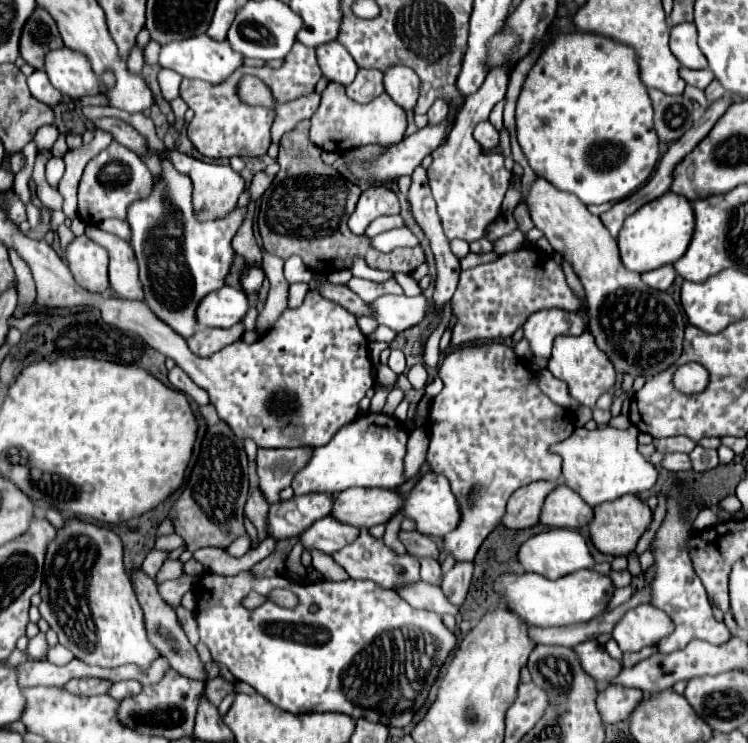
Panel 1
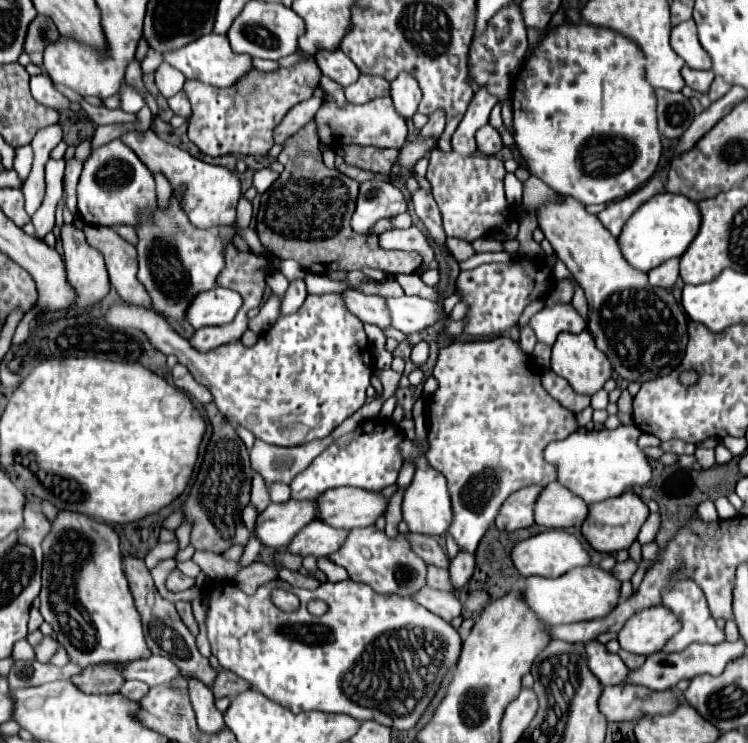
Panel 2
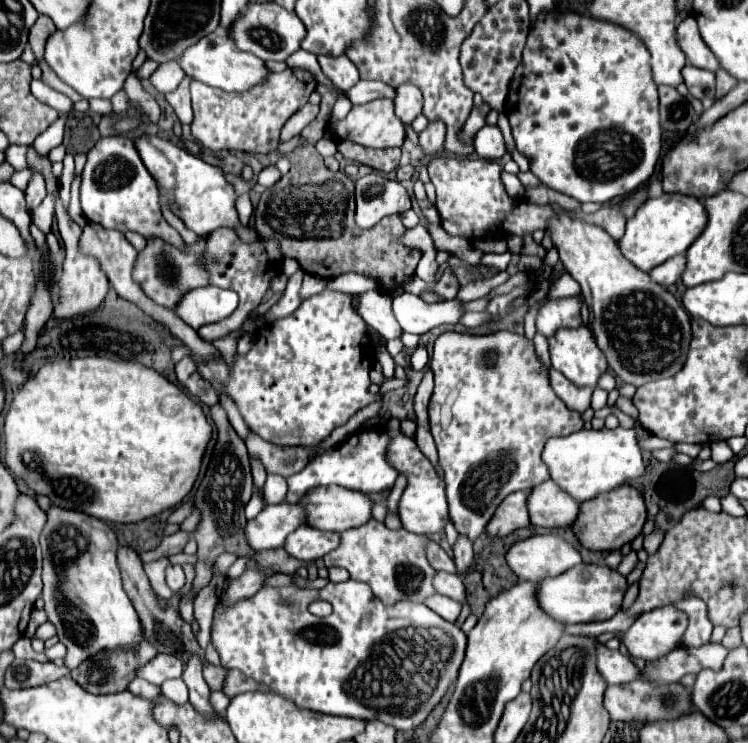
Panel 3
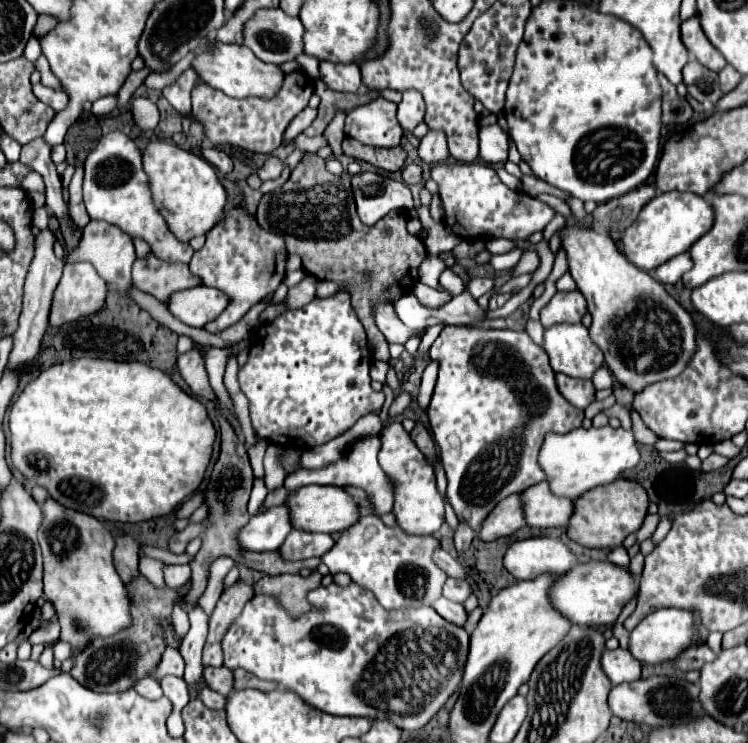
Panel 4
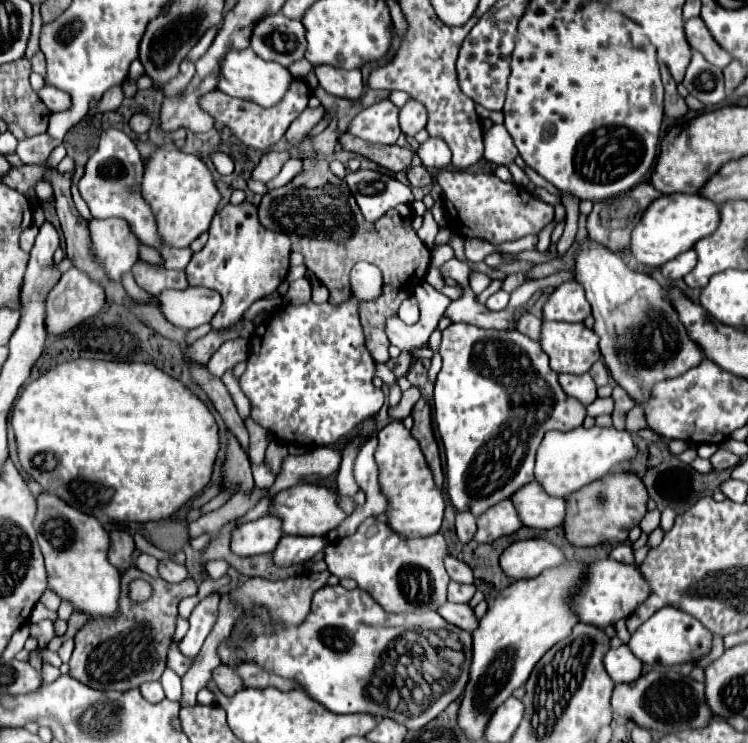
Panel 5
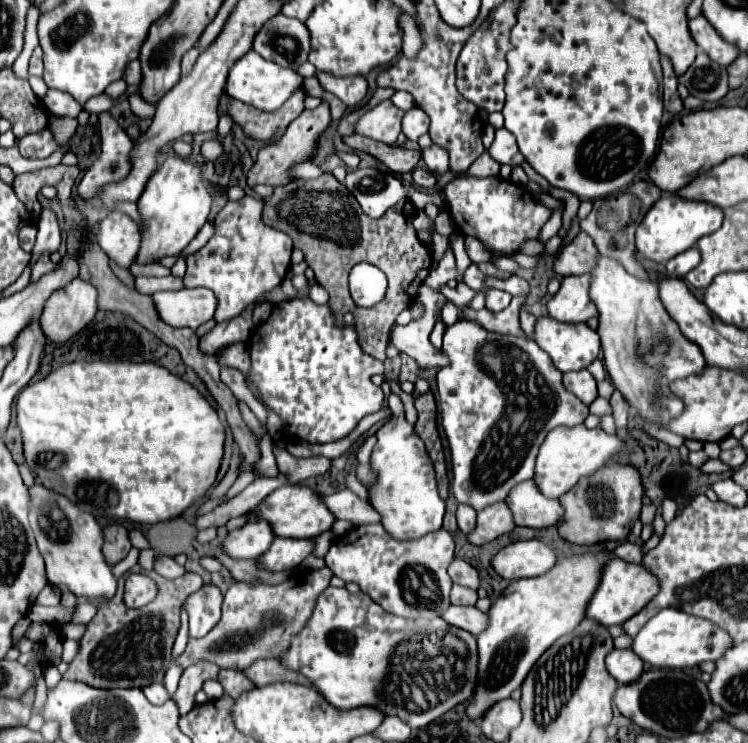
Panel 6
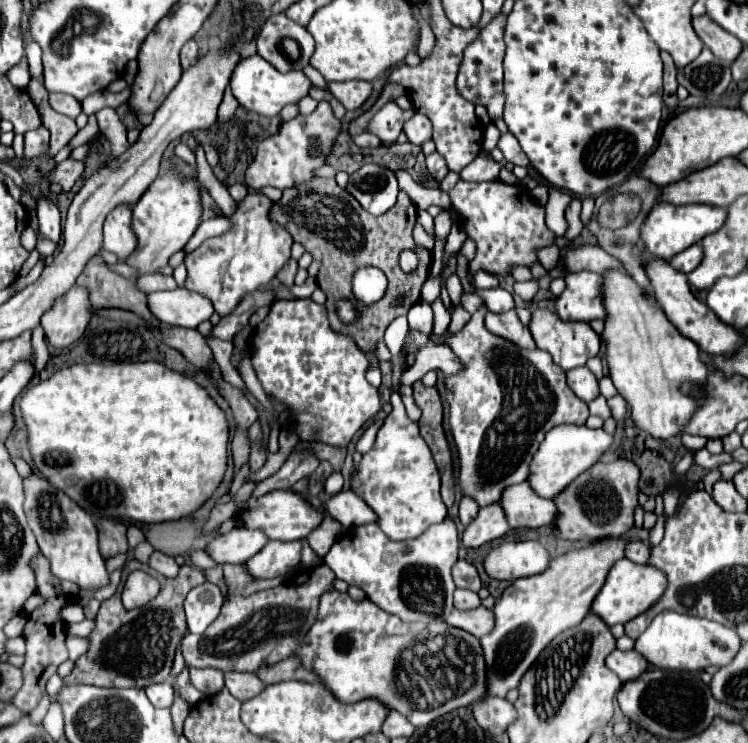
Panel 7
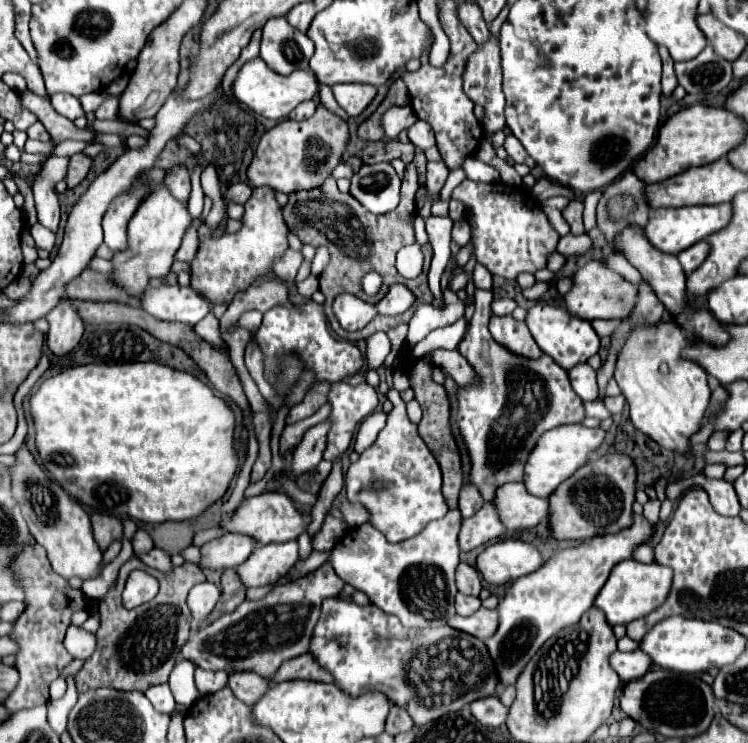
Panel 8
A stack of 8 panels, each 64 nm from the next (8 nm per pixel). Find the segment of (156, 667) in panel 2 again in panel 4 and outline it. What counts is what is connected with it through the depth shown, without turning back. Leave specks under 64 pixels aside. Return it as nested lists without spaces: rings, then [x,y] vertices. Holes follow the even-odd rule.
[[[166,648],[156,672],[154,672],[154,678],[160,680],[162,676],[166,674],[174,674],[174,676],[182,676],[184,674],[184,660],[180,656],[180,652],[176,648]]]

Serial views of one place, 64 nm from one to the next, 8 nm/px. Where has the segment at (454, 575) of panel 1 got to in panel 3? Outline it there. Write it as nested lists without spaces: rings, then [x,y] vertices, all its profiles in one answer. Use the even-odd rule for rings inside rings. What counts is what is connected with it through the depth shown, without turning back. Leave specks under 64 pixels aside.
[[[458,536],[456,544],[454,544],[454,562],[456,562],[460,574],[464,574],[472,566],[474,552],[472,552],[472,540],[468,536]]]

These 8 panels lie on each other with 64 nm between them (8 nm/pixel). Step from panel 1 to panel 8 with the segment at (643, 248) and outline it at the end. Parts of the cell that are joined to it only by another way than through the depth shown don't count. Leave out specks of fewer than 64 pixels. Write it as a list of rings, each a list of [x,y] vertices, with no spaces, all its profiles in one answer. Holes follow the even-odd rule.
[[[724,202],[718,206],[684,206],[684,208],[658,208],[652,210],[652,216],[648,218],[648,224],[644,228],[646,238],[662,252],[678,254],[684,248],[690,248],[692,244],[704,240],[706,236],[718,232],[720,228],[728,226],[732,220],[732,204]]]

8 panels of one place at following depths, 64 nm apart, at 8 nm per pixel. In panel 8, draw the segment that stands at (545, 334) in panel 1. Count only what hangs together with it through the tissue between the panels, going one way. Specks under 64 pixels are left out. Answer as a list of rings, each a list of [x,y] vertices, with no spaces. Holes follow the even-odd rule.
[[[592,260],[584,268],[580,268],[574,274],[574,286],[564,296],[564,308],[584,320],[596,320],[596,318],[626,318],[636,302],[638,286],[622,278],[618,272],[610,270],[604,262]]]

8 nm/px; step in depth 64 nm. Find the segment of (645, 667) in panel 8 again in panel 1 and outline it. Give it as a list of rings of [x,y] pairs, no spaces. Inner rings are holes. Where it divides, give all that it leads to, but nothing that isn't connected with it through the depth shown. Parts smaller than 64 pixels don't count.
[[[586,640],[584,644],[574,646],[574,652],[580,656],[582,668],[598,682],[598,686],[608,686],[620,672],[622,664],[620,660],[612,658],[598,640]]]

